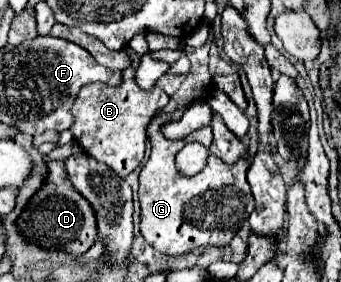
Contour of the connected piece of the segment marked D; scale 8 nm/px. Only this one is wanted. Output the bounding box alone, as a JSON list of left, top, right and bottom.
[19,160,99,256]

